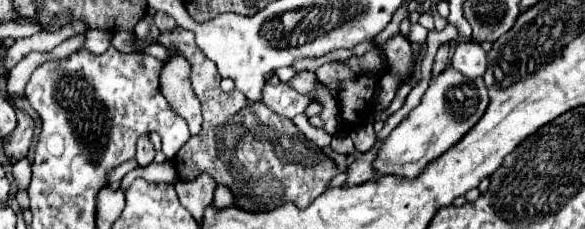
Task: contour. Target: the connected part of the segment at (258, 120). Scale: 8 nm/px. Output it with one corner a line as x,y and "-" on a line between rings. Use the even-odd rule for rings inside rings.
176,27
170,33
160,33
156,39
150,39
148,43
158,43
158,45
166,47
168,57
172,53
180,53
182,57
188,59
192,89
194,89
194,95
198,97
198,101
202,103
204,125
202,125
200,135
190,137
188,143
172,159
172,163
174,163
174,167
178,171
178,177
182,181
194,181
202,173
208,173
216,181
216,185
226,185
232,191
234,207
244,209
244,211
252,211
252,213
262,213
262,211
276,209
276,207
284,205
286,201
290,201
290,203
294,203
296,207
302,209
302,207
310,205
318,195
322,195
326,191
328,181
338,173
334,161
328,159
312,141
308,141
290,119
276,117
276,113
270,113
260,103
250,103
236,89
230,91
230,93
222,91
220,89
222,77
218,75
216,65
212,65
212,61
208,61
208,57
196,45
192,31

